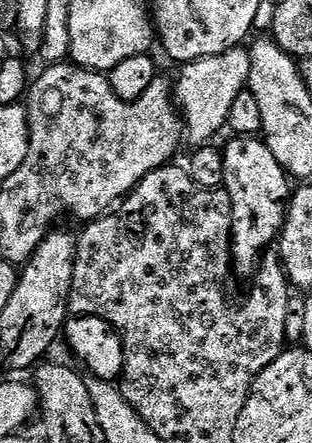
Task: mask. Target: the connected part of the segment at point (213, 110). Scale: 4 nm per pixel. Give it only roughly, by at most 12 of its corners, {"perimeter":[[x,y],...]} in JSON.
{"perimeter":[[240,45],[184,63],[173,91],[186,138],[206,144],[248,90]]}

